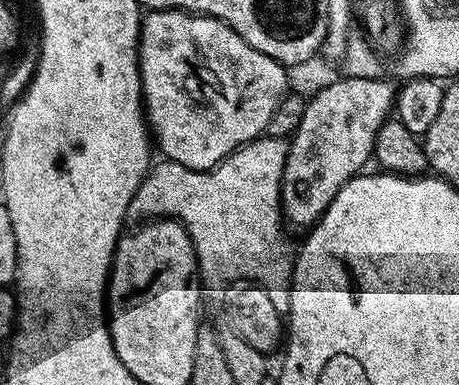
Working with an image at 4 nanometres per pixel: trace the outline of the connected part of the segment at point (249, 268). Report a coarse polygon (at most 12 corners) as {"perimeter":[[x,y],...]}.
{"perimeter":[[265,135],[207,170],[161,159],[130,202],[179,220],[205,285],[287,305],[288,145]]}

